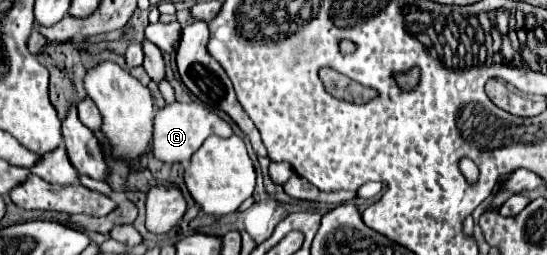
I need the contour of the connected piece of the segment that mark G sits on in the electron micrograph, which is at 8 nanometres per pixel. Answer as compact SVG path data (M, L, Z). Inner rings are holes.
M198 100L190 103L172 103L172 105L166 105L164 109L160 109L154 117L152 153L156 159L160 159L164 163L186 163L210 135L228 139L228 137L232 137L232 129L224 119L220 119L216 115L212 108Z

